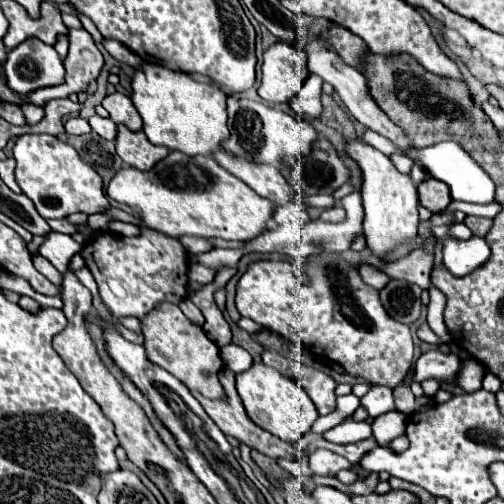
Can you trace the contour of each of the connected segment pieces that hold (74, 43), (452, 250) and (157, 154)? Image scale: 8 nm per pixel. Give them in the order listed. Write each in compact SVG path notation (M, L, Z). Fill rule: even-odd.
M69 29L69 50L63 60L66 70L65 81L56 87L38 89L38 93L32 93L28 99L34 105L46 105L50 99L68 97L70 93L80 93L88 89L88 83L98 77L104 59L98 47L94 45L90 33L86 29Z
M448 225L434 227L434 237L444 241L444 265L454 275L468 275L482 267L490 259L490 247L482 237L470 237L468 241L458 241L448 235Z
M118 125L118 135L116 135L116 153L120 159L134 169L140 171L150 171L160 159L164 159L170 151L160 145L152 145L142 131L130 133L124 125Z

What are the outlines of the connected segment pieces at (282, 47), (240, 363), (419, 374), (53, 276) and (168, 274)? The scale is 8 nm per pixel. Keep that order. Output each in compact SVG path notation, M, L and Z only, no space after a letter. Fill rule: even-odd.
M278 41L264 53L258 95L270 103L288 103L298 95L306 77L308 65L304 53L298 53L290 43Z
M230 343L220 348L220 355L226 367L230 367L234 373L246 371L252 365L252 356L242 347Z
M432 349L428 353L422 353L414 365L416 381L438 379L438 381L452 383L452 385L456 385L460 369L462 369L460 357L454 353L442 353L440 349Z
M40 255L32 256L32 262L35 268L42 273L49 281L59 286L62 283L62 274L46 259L42 259Z
M142 229L140 237L122 237L106 231L100 237L94 237L80 255L84 257L86 267L92 269L100 297L116 319L128 315L142 319L158 303L180 303L188 293L186 249L176 239L154 229Z

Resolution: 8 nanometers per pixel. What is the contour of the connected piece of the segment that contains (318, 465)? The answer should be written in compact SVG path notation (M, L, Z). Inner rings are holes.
M316 449L310 457L308 457L308 467L314 475L328 475L332 477L336 471L346 469L346 459L340 455L334 455L328 449Z

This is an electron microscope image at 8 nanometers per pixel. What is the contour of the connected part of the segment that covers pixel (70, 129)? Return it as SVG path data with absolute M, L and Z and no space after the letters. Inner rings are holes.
M80 117L68 119L68 121L64 123L64 129L66 129L68 135L86 135L86 133L92 131L90 125L88 125L88 121L86 121L86 119L80 119Z

